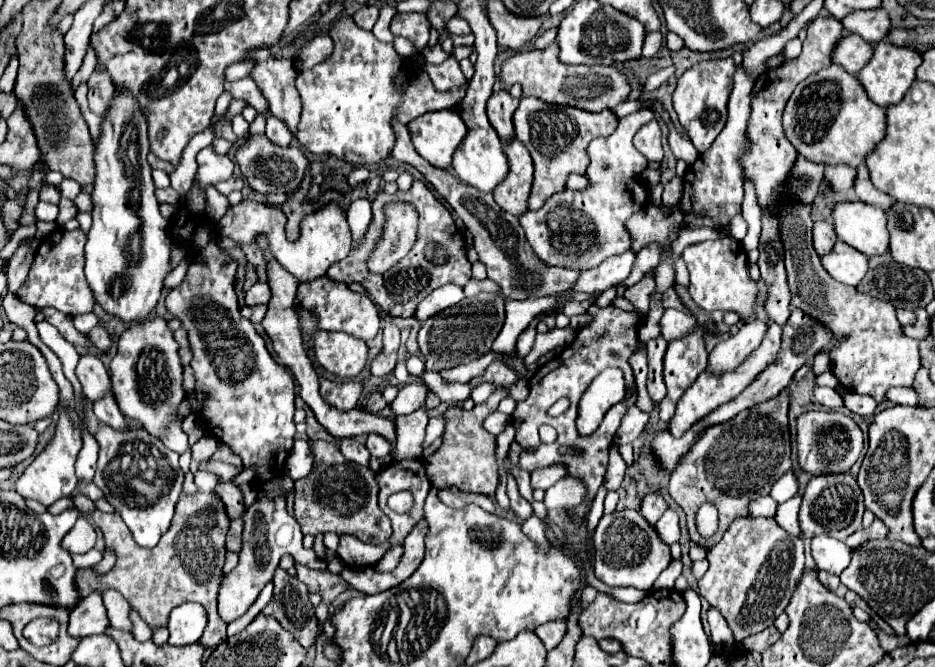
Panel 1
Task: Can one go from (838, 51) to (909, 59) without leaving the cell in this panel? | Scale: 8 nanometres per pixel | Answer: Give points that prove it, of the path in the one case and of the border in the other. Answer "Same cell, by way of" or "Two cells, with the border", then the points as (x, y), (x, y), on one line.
Two cells, with the border (857, 76), (860, 73), (860, 70), (870, 61), (870, 58), (872, 58), (874, 46)

